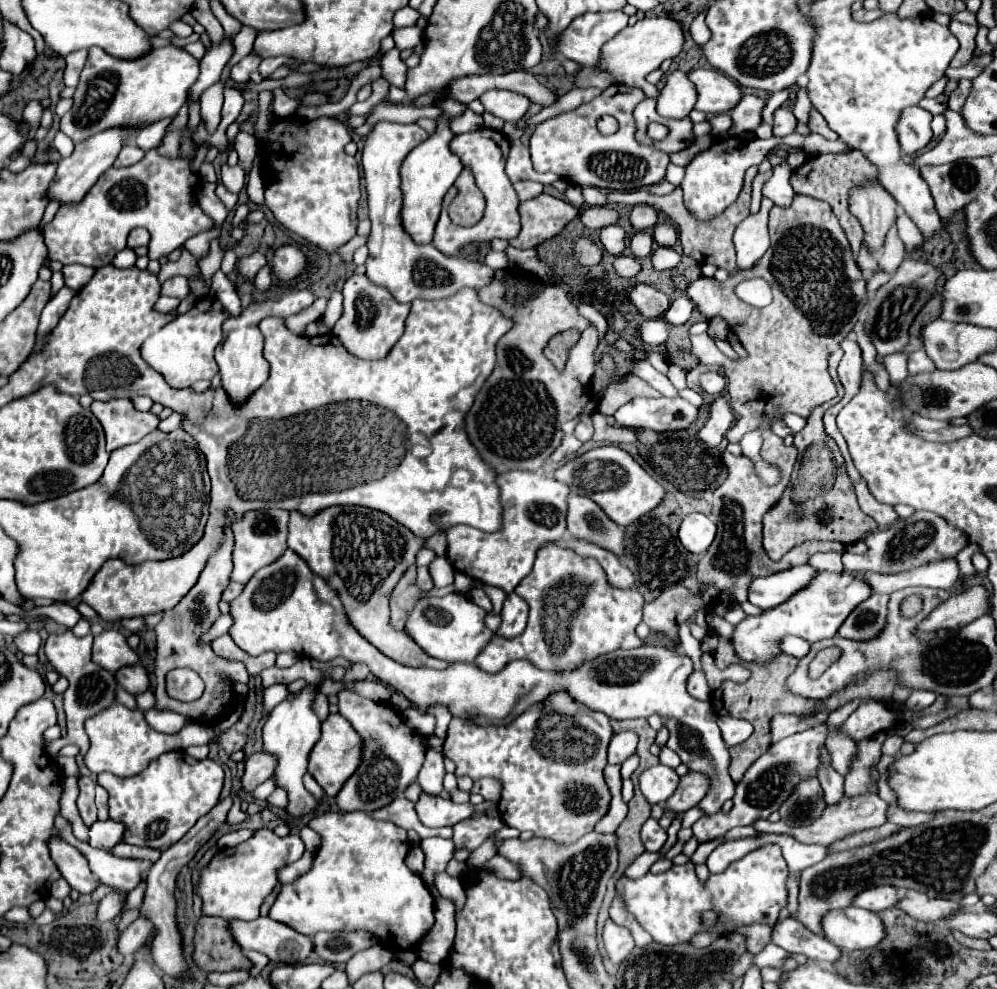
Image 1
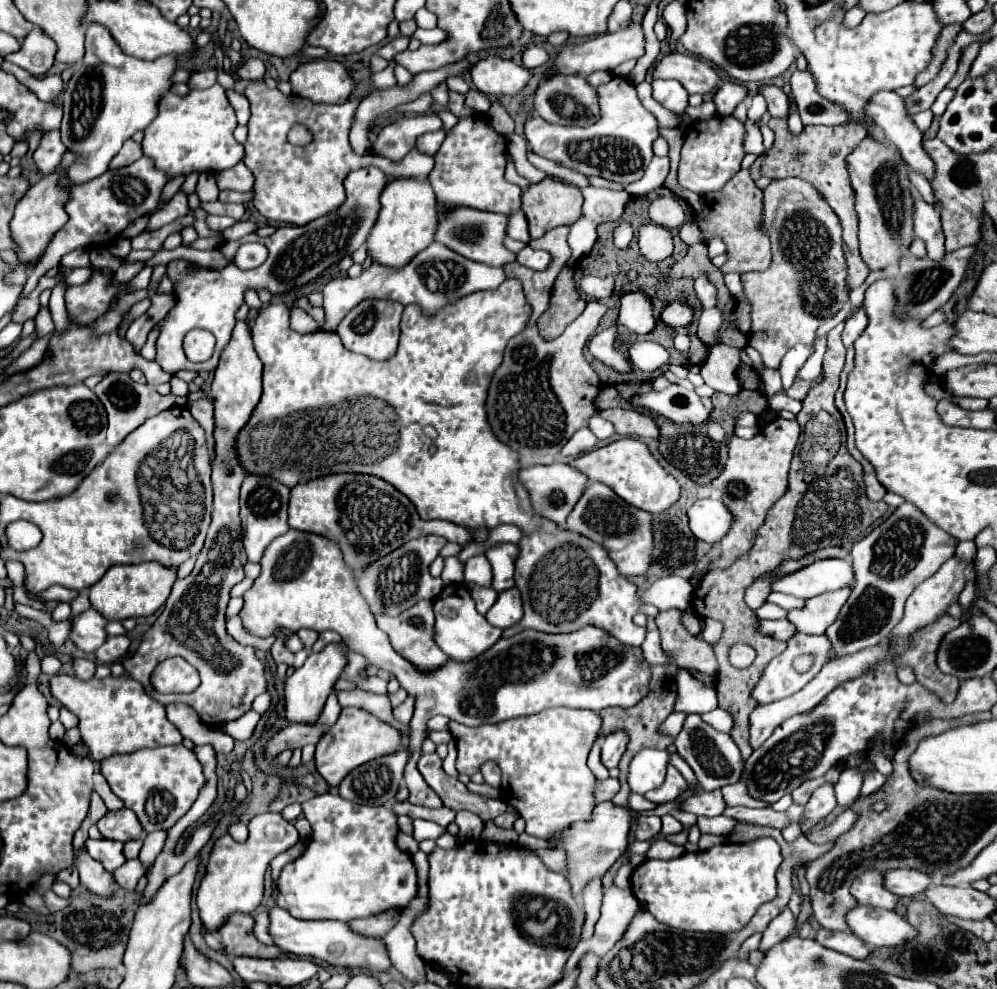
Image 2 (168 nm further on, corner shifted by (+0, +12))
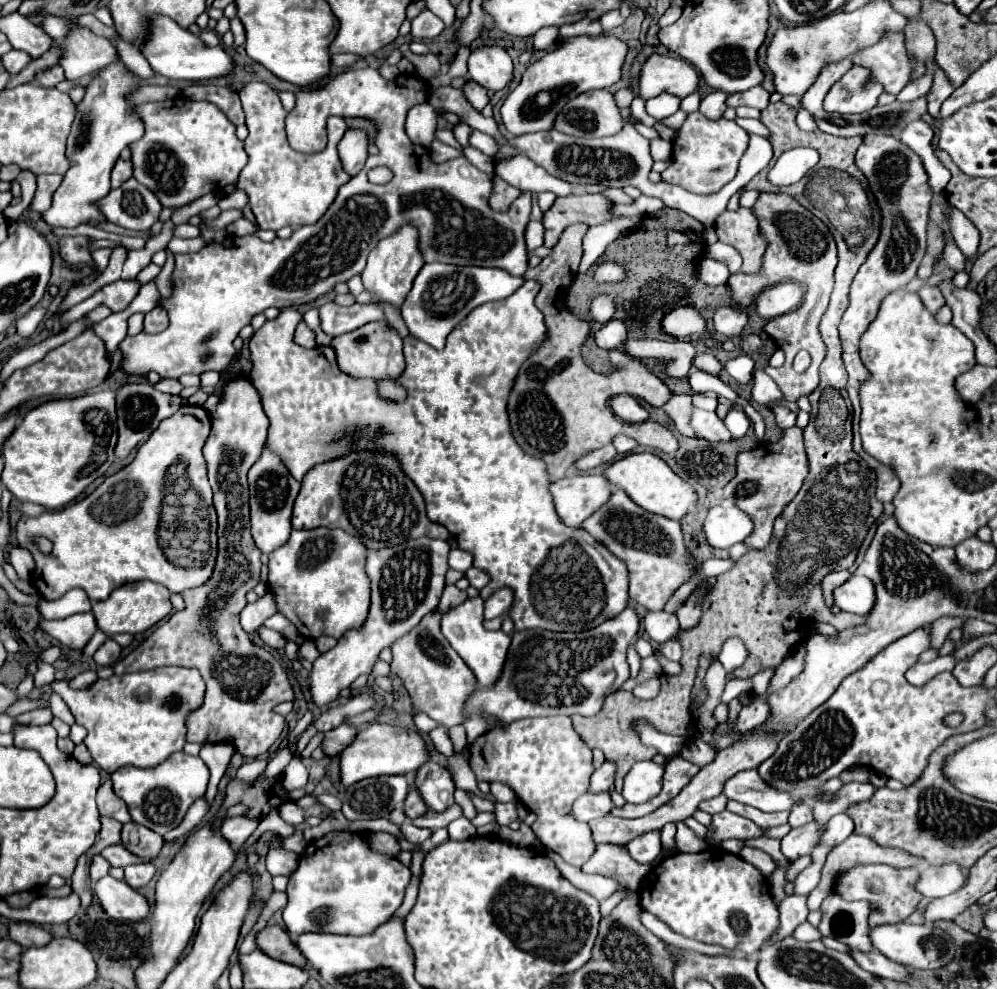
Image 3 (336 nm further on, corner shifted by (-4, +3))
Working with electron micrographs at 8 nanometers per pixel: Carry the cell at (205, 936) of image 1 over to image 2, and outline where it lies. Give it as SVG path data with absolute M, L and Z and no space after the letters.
M244 913L232 915L220 929L220 935L228 955L252 955L260 959L274 959L284 955L284 951L280 951L276 945L264 945L254 937L254 919Z

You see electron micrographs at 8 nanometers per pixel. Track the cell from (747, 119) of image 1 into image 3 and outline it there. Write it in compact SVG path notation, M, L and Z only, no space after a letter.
M716 90L712 94L708 94L702 102L700 102L700 112L706 116L706 118L712 118L712 120L718 120L724 116L726 112L726 98L728 94L724 94L722 90Z

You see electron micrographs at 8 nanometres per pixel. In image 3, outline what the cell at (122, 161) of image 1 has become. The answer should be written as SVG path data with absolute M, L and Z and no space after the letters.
M118 160L112 170L112 188L118 188L128 178L132 178L132 160Z

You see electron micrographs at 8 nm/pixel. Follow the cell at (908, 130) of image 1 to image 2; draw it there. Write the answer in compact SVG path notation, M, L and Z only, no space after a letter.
M878 91L878 93L874 93L870 97L866 113L876 121L878 127L884 129L886 139L902 153L902 157L910 165L910 169L916 171L916 173L920 173L920 175L924 175L932 183L932 179L934 179L934 161L922 149L922 133L912 123L912 119L908 115L904 115L904 101L902 101L902 97L896 95L896 93L892 93L892 91Z

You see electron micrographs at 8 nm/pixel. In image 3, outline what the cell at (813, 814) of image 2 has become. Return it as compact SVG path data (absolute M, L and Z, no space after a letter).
M816 820L790 830L790 834L786 834L782 838L782 854L788 860L796 860L796 858L812 852L816 848L816 844L820 842L820 834L822 834L822 826Z

